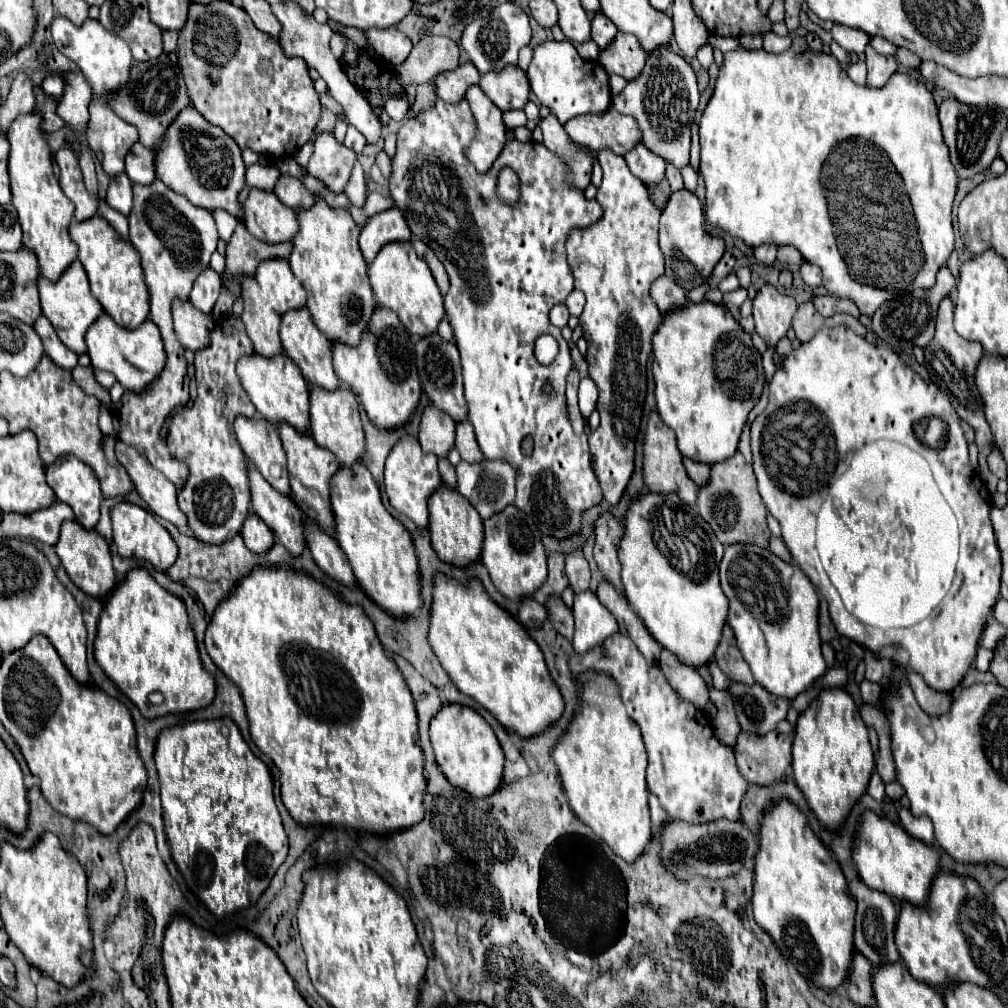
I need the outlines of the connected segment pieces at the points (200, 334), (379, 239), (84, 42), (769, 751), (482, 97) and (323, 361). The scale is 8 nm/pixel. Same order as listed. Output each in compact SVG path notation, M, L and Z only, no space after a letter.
M189 301L173 303L173 321L175 321L175 331L179 335L179 341L191 349L199 351L207 347L207 339L211 335L211 327L215 327L215 321L211 315L201 313L195 309Z
M391 207L387 211L375 213L367 221L367 225L361 229L359 245L365 261L371 263L383 245L391 241L409 241L409 239L411 239L411 231L405 223L403 213L397 207Z
M57 17L51 25L51 33L53 33L55 47L63 55L67 55L71 61L75 61L79 65L79 69L87 75L95 97L107 99L111 93L115 93L127 85L131 65L133 65L131 49L127 47L127 43L123 43L123 39L105 31L99 21L87 19L81 27L77 27L67 17Z
M771 731L763 737L749 735L749 733L739 733L737 737L737 747L735 747L735 759L741 775L749 783L757 785L773 785L779 783L787 777L787 767L791 765L791 735L783 735L777 731Z
M479 85L469 87L465 91L465 99L477 123L475 139L469 147L465 147L465 157L479 173L487 173L507 143L501 111L495 103L491 103Z
M305 307L299 311L289 311L287 315L281 317L281 343L283 343L285 355L291 357L291 361L301 369L307 383L317 385L327 391L335 391L339 387L339 379L331 365L333 343L315 327L315 323Z

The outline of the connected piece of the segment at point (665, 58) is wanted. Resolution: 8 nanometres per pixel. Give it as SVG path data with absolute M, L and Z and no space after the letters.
M667 47L653 51L647 57L641 77L631 81L615 97L615 109L619 113L633 115L639 127L643 129L643 145L651 153L675 165L677 169L683 169L685 165L689 165L691 123L693 123L693 113L697 109L697 103L699 103L699 91L697 91L693 69L683 57L675 55Z

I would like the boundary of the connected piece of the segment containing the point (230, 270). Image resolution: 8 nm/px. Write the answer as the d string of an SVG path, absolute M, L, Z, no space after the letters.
M237 225L237 229L233 231L233 237L231 241L227 243L227 251L225 251L225 271L221 273L221 281L223 281L223 287L227 291L223 291L217 299L217 305L213 309L213 317L215 319L221 319L225 315L231 313L231 305L235 301L235 297L239 297L239 291L241 291L241 281L245 277L253 277L255 275L255 269L261 261L265 259L289 259L291 255L291 243L293 241L287 241L287 243L279 243L279 245L269 245L269 243L263 243L259 239L255 239L243 225Z

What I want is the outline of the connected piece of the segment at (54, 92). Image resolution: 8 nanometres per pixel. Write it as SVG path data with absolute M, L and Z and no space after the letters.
M49 75L49 77L43 81L41 89L45 91L47 97L59 99L61 93L63 93L63 77L61 77L61 75Z

